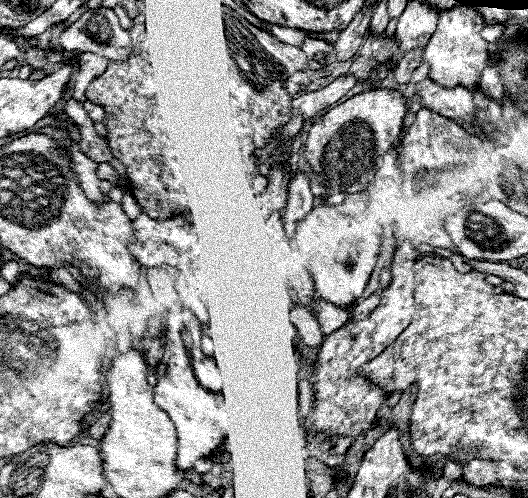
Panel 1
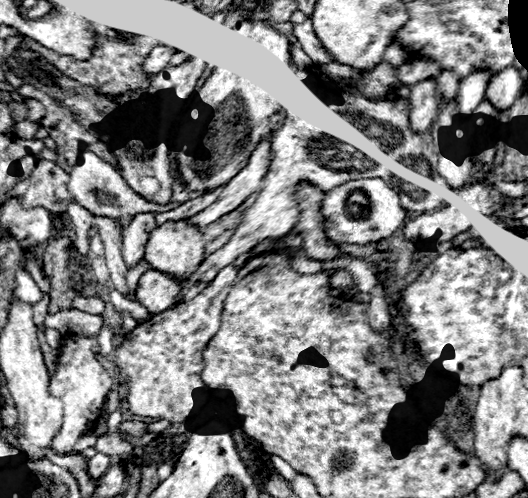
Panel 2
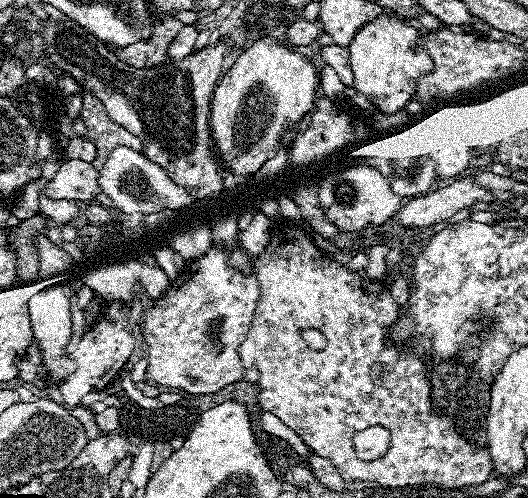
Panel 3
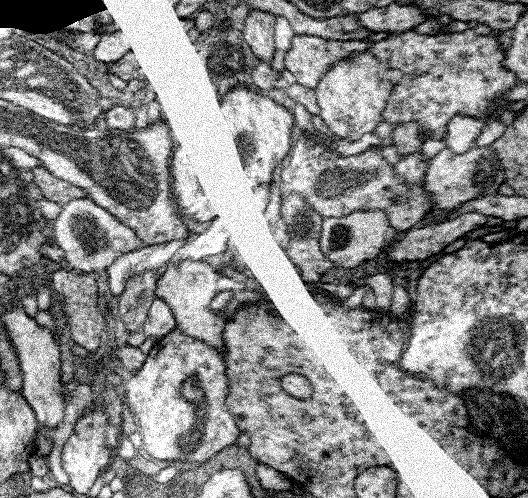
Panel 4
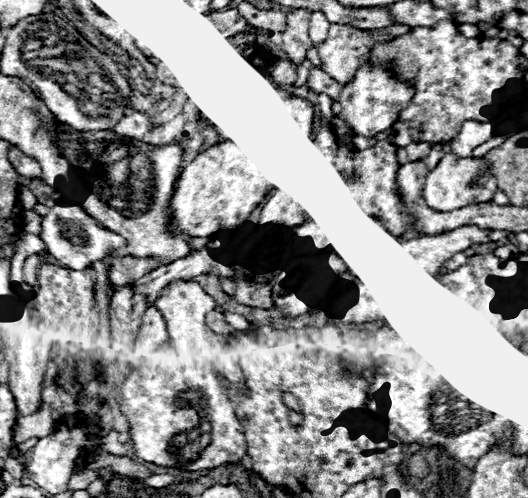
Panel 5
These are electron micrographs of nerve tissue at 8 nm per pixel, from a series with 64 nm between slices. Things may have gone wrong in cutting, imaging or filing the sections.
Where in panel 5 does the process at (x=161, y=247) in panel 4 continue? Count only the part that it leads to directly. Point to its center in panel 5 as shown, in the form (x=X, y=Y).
(x=125, y=271)

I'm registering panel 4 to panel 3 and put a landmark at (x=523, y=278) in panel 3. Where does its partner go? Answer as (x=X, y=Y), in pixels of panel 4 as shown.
(x=527, y=290)

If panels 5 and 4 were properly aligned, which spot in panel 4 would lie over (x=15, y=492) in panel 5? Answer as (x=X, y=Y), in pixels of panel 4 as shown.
(x=46, y=496)

